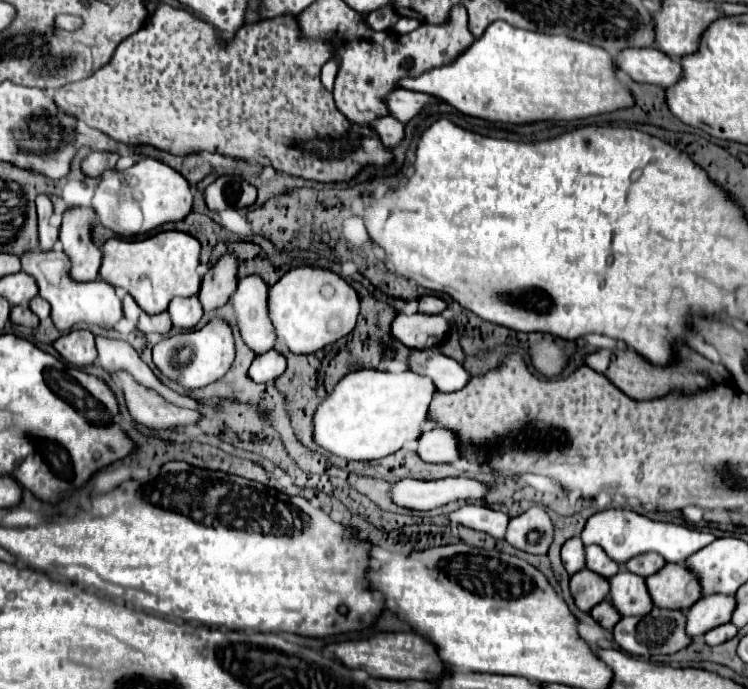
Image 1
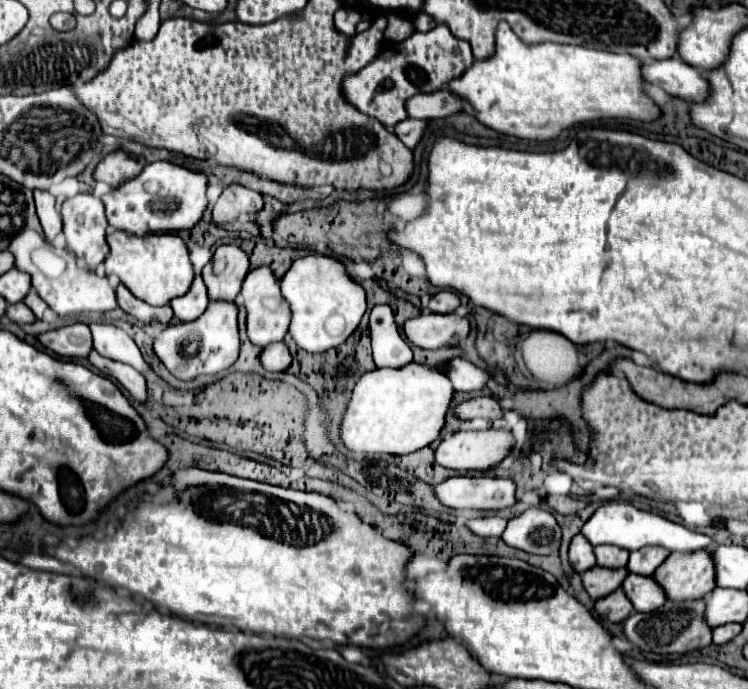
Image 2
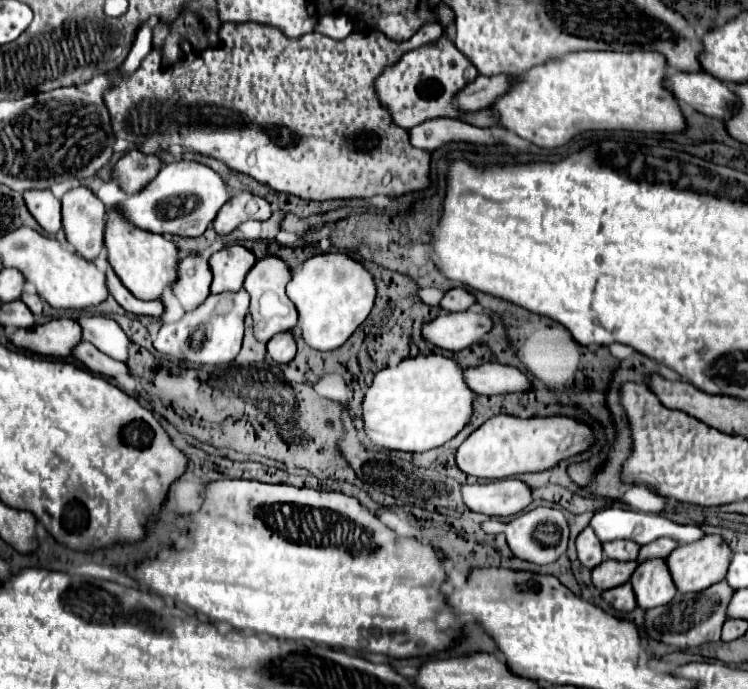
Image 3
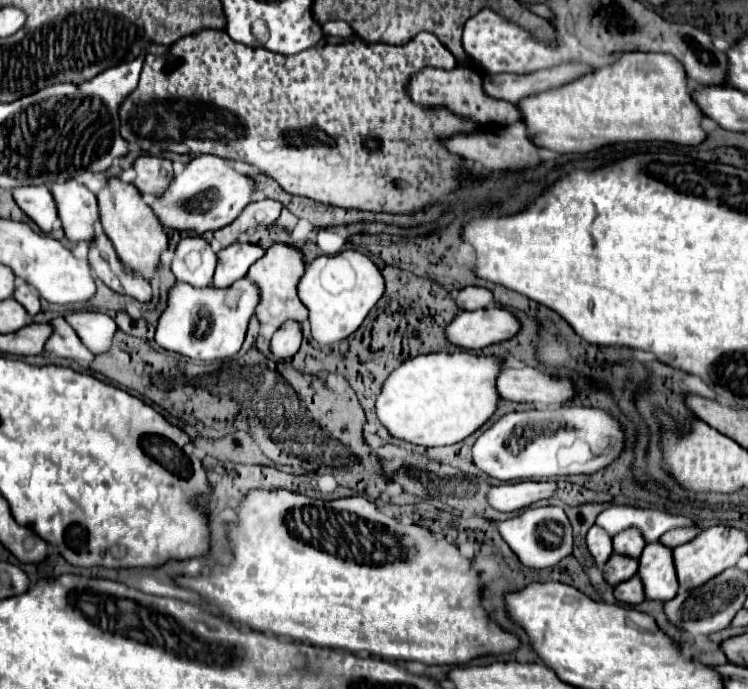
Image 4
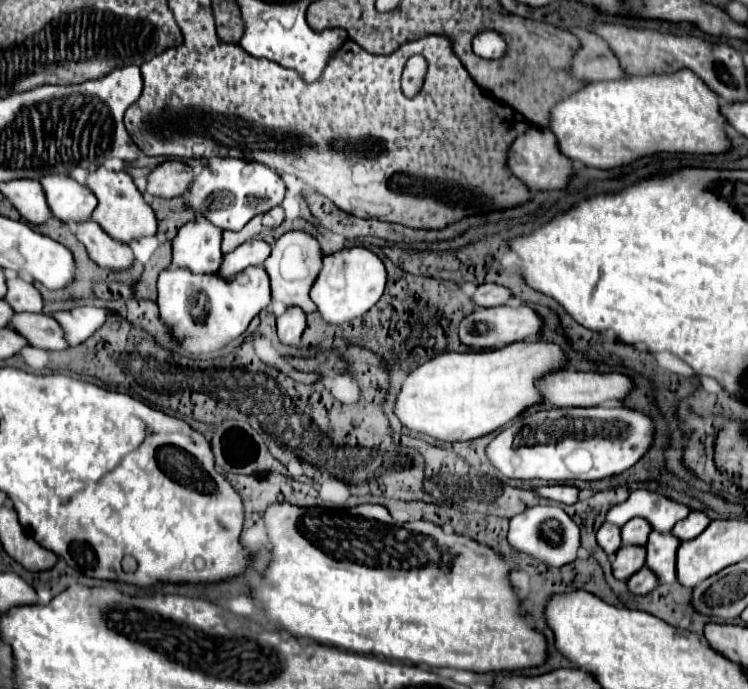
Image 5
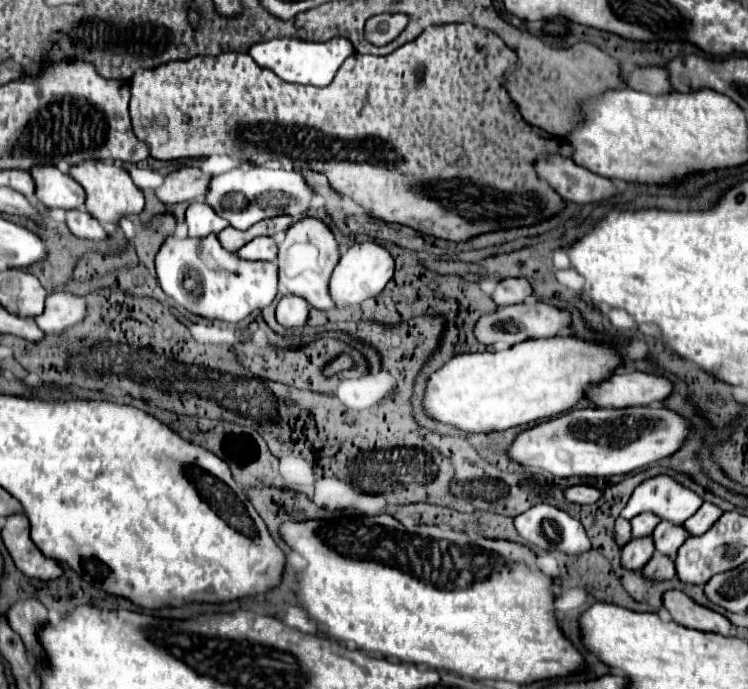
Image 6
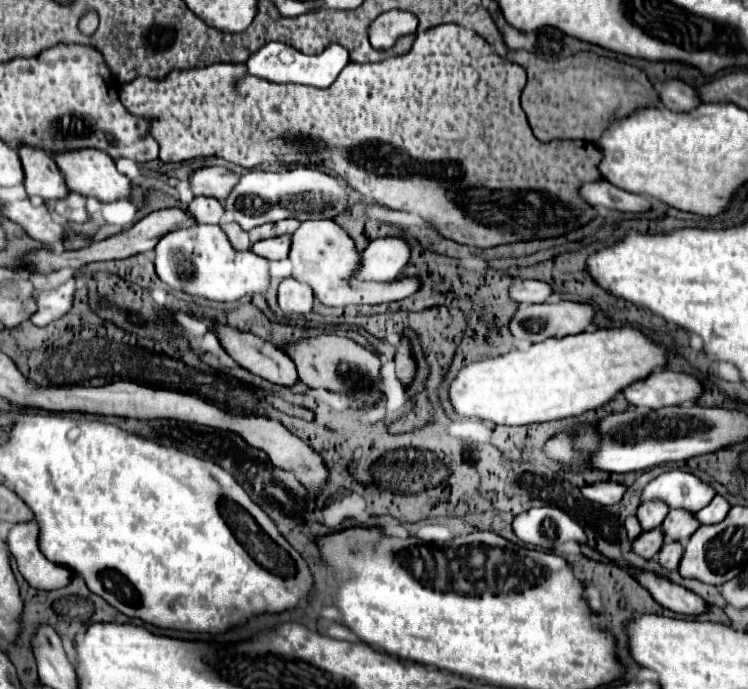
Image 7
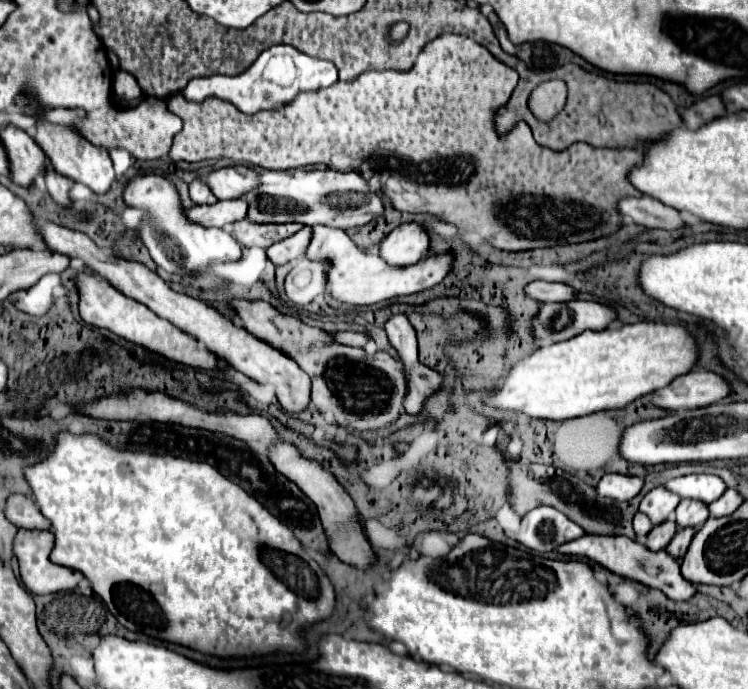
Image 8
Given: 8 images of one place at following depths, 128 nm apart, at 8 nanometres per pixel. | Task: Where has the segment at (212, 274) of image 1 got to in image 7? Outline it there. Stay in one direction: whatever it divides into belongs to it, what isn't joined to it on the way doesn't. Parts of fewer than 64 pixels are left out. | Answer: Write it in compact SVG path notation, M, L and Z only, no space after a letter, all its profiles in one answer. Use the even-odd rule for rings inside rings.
M284 234L278 238L268 238L264 242L254 244L252 252L266 260L284 260L284 258L288 258L288 252L290 252L290 238L292 238L290 234Z

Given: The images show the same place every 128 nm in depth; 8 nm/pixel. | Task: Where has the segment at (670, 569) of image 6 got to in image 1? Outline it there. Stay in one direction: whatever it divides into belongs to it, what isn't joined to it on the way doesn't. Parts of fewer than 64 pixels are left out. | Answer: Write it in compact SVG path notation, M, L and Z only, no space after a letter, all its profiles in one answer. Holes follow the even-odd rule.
M602 600L600 604L596 604L596 606L590 610L590 614L592 614L592 618L594 618L602 628L608 628L608 630L612 630L612 628L618 624L618 620L622 618L622 616L618 614L618 610L610 604L610 600Z

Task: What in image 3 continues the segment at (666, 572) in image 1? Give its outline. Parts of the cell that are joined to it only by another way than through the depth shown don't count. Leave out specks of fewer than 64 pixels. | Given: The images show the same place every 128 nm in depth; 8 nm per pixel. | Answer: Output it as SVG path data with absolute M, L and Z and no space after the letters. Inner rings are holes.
M704 534L702 540L690 542L690 544L680 544L668 558L668 568L674 578L674 584L678 592L702 592L704 588L712 586L714 582L724 580L728 566L730 566L732 550L728 542L720 534Z

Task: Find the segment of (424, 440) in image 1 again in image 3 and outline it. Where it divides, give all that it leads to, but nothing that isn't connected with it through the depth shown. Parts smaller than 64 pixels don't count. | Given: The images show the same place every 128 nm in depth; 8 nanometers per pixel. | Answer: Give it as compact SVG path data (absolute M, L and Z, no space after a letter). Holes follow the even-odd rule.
M498 414L484 422L476 432L472 432L464 444L458 448L456 462L462 472L500 480L526 472L544 472L560 462L586 452L594 442L590 426L582 420L570 416L534 416L516 418L510 414Z

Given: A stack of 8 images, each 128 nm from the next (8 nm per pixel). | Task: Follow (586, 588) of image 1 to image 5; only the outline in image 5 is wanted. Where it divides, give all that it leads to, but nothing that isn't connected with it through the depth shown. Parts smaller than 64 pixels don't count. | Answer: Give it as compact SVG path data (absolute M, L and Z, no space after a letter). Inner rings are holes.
M622 546L616 552L616 558L612 562L614 576L618 580L628 580L632 574L636 574L646 562L646 548L644 546Z

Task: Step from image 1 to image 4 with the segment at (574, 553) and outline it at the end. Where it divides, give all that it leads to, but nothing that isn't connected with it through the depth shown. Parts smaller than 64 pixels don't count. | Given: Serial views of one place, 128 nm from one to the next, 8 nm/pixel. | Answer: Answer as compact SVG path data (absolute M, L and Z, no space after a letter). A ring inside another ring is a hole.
M592 526L586 534L586 542L588 542L588 550L594 556L596 564L602 568L608 562L608 558L614 554L610 534L606 534L606 530L600 526Z

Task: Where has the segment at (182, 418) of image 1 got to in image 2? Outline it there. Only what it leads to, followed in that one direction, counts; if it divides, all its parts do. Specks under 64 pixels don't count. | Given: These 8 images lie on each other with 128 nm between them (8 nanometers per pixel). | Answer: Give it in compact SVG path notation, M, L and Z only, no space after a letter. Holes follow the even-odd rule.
M96 350L90 352L88 360L90 360L90 364L92 364L94 368L98 368L100 372L104 372L106 376L116 378L138 402L142 402L142 404L146 402L146 380L144 380L144 376L142 376L140 372L136 372L132 366L126 366L126 364L122 364L122 362L114 362L114 360L110 360L110 358L104 358L104 356L100 356Z

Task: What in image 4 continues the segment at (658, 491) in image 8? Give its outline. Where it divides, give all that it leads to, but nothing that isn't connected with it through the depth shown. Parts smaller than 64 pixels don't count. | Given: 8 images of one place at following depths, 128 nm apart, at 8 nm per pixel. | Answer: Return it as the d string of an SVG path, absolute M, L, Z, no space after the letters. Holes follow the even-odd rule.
M636 528L622 530L620 534L614 536L612 542L614 542L614 552L626 554L626 556L634 556L634 558L640 558L640 554L642 554L642 550L646 546L644 536Z

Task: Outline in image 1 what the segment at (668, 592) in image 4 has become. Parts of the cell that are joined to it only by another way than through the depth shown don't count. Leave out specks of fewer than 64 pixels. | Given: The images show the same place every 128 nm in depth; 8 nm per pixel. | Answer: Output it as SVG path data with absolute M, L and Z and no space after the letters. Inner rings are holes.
M622 570L614 578L610 578L608 600L616 606L616 610L620 610L622 616L642 616L650 614L650 610L654 608L642 576L630 574L628 570Z

